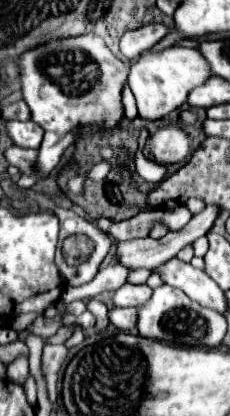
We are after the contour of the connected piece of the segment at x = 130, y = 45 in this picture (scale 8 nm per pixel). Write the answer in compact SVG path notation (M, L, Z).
M150 23L136 31L126 31L120 39L120 51L126 59L136 59L144 51L148 51L156 43L160 43L166 33L168 33L168 27L164 27L160 23Z

